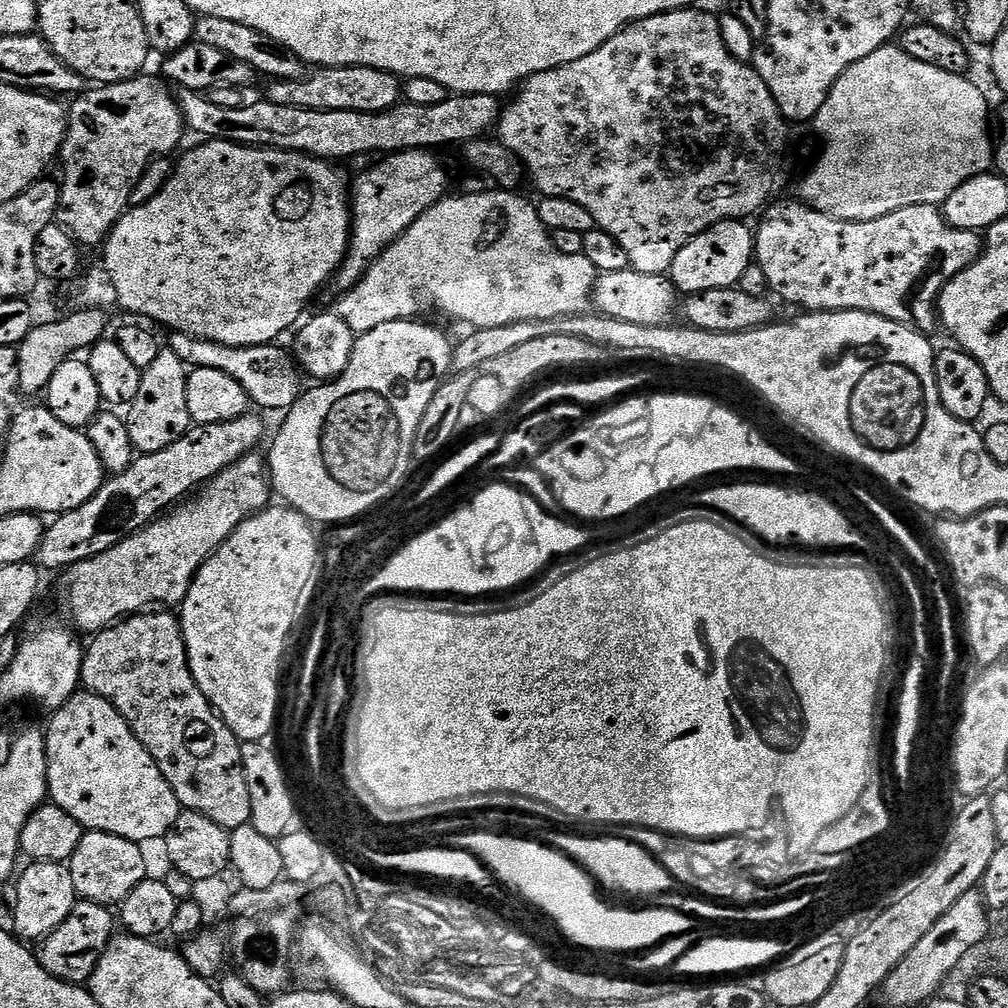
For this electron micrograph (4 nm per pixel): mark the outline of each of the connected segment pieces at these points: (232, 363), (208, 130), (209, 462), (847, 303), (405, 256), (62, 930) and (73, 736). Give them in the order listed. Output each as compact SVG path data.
M172 332L167 347L174 350L178 358L182 358L184 364L190 368L204 368L221 370L229 374L244 390L249 401L264 410L281 410L286 412L292 408L294 402L304 390L300 380L302 377L300 368L294 356L278 344L263 344L256 347L228 347L221 343L209 340L198 340L195 336L186 335L184 332Z
M179 89L178 103L184 123L209 140L225 140L245 144L248 148L277 148L287 152L304 152L320 160L355 161L358 154L371 157L375 152L414 152L441 150L451 144L463 146L471 140L487 137L497 127L502 111L500 96L490 94L449 95L438 106L414 106L401 102L388 112L347 112L334 110L298 110L294 106L278 106L266 98L257 104L241 103L238 110L229 110L219 99L194 90Z
M249 414L221 424L197 424L189 428L186 434L182 434L182 438L178 438L178 442L174 442L174 446L166 446L166 450L137 455L133 459L132 465L126 470L122 470L122 474L108 476L104 485L94 494L94 498L90 498L74 510L59 513L53 519L56 521L45 527L40 549L36 551L34 557L35 563L44 570L47 568L67 570L78 562L89 560L92 556L110 550L115 544L132 536L141 528L148 527L153 520L161 514L167 513L177 502L183 501L189 494L195 493L197 489L207 484L209 480L222 474L222 470L234 466L234 462L257 451L263 440L263 422L255 414Z
M803 202L795 203L773 203L759 217L760 229L757 227L754 232L754 262L766 274L769 289L776 291L786 303L797 304L800 310L873 312L928 334L938 324L940 291L959 272L969 268L982 251L980 232L951 228L944 220L943 211L934 204L906 206L882 218L855 224L852 220L830 218Z
M489 190L482 194L465 196L463 194L449 195L438 201L433 208L426 210L412 223L398 239L389 246L386 251L368 267L364 277L355 286L347 289L344 296L334 306L334 312L345 320L350 330L359 334L374 330L374 326L382 326L382 322L394 322L395 320L410 320L419 317L419 312L428 312L431 308L437 308L448 316L465 316L472 323L473 329L489 328L490 326L510 326L514 322L530 322L531 320L549 320L550 318L562 318L563 316L576 316L579 312L589 311L592 304L592 287L596 284L598 275L594 262L590 258L582 256L563 256L556 251L549 229L545 228L540 220L540 214L535 203L516 196L512 190Z
M81 899L72 912L49 936L39 941L35 949L36 957L40 964L54 978L64 980L67 984L87 985L92 977L92 971L98 966L100 956L106 950L106 946L112 940L112 916L103 904Z
M78 690L61 708L51 713L52 721L46 727L46 754L48 755L48 794L70 818L74 818L89 832L105 832L118 838L132 840L141 846L147 840L163 841L181 814L181 806L170 782L154 762L152 755L132 733L132 725L124 719L105 696L97 692Z

